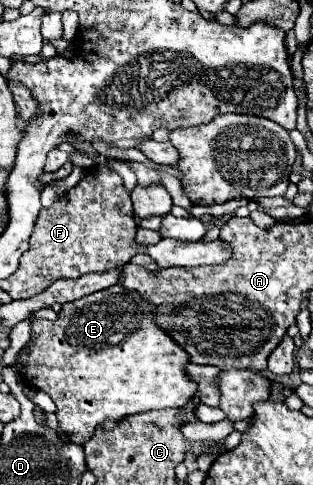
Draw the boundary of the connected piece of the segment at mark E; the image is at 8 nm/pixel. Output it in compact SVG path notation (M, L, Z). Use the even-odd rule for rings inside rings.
M116 284L80 300L66 302L58 312L58 320L40 318L32 322L32 338L24 358L26 370L22 378L54 400L58 424L68 438L78 438L84 444L96 428L106 422L120 422L126 416L150 410L184 408L188 404L196 392L196 384L188 380L184 372L188 354L166 332L156 328L154 318L148 300Z

